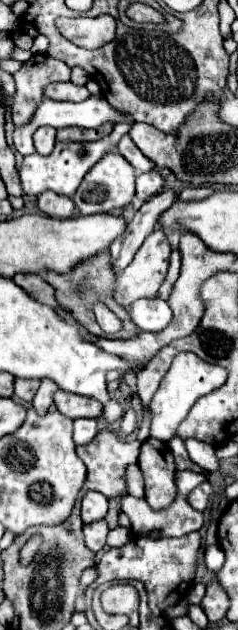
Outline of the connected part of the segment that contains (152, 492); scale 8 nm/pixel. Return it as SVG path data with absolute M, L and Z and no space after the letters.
M148 438L142 444L138 466L146 482L146 500L154 510L168 508L176 496L176 464L166 442Z

